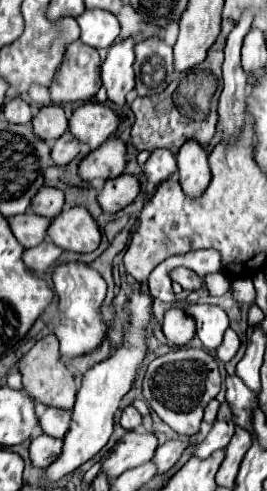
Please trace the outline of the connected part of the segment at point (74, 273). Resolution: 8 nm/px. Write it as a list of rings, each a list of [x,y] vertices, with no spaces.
[[[68,263],[54,269],[54,291],[60,303],[60,321],[56,323],[54,335],[60,341],[62,357],[76,357],[98,347],[106,333],[106,325],[100,321],[100,303],[106,297],[106,281],[88,265]]]

